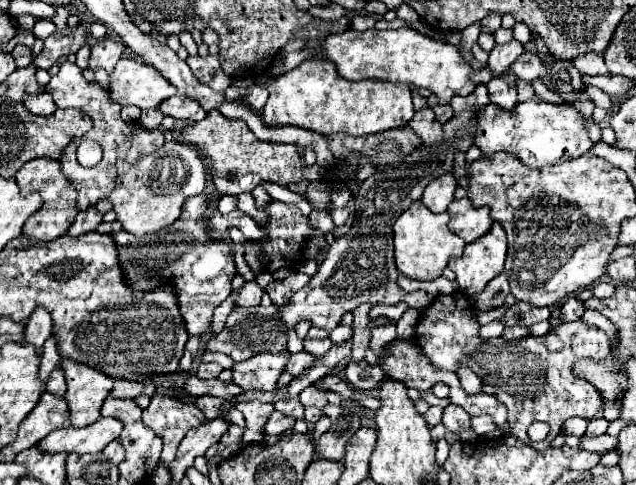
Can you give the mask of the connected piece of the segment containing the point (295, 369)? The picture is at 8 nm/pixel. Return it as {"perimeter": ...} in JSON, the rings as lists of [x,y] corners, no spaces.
{"perimeter":[[[300,351],[300,353],[296,353],[296,355],[290,357],[290,361],[288,361],[288,365],[286,365],[286,371],[288,371],[290,375],[298,377],[304,369],[312,367],[314,361],[316,361],[314,355],[310,355],[310,353],[306,353],[306,351]]]}

